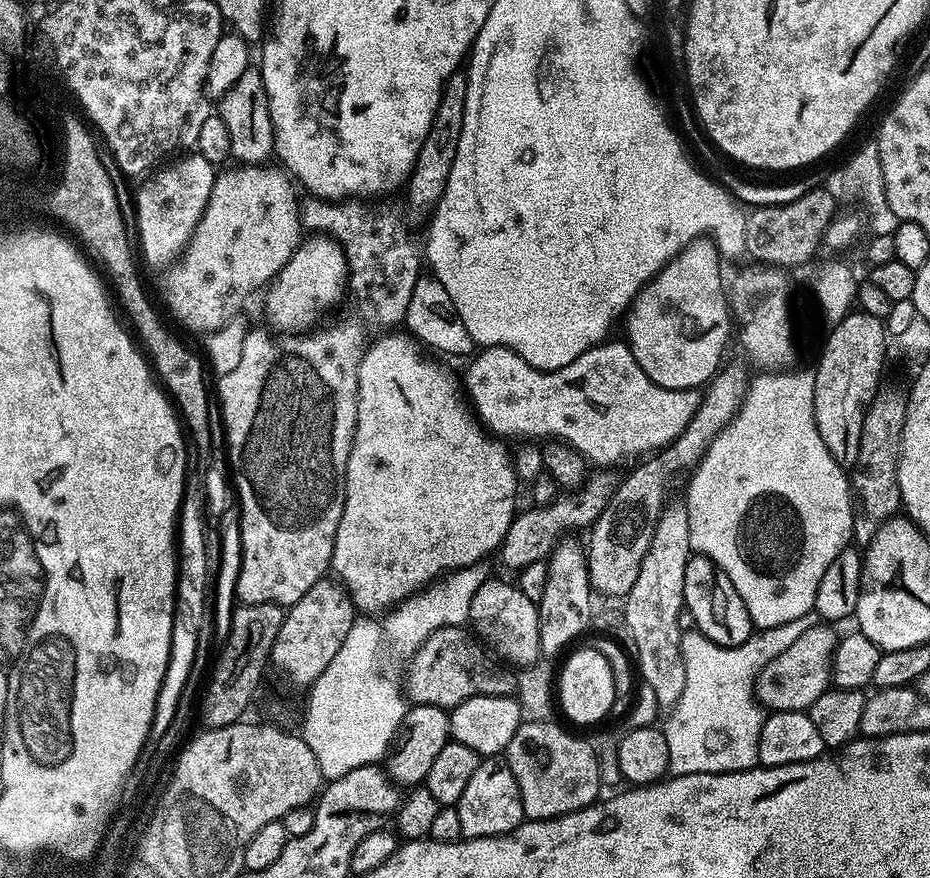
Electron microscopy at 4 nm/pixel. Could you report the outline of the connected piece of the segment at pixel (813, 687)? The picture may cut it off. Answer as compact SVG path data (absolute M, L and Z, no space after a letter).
M818 622L815 627L806 630L798 642L786 646L778 658L769 662L756 675L756 698L765 709L772 712L807 712L832 684L832 662L838 632L827 623Z

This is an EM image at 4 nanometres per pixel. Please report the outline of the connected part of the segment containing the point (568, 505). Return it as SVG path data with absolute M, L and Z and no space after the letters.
M596 470L580 485L575 494L564 494L545 508L528 506L528 509L517 511L512 518L510 530L498 549L500 564L509 568L512 574L518 574L526 566L539 560L547 561L561 539L569 535L571 528L587 529L602 514L602 510L612 503L612 495L618 487L618 476L612 470Z

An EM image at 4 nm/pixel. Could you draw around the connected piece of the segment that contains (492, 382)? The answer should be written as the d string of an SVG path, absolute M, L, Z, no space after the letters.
M623 339L611 340L584 349L574 362L562 364L553 372L538 370L526 356L514 354L514 350L509 348L481 347L480 353L477 351L467 361L469 364L464 376L462 372L462 388L472 411L493 437L521 436L519 439L524 442L544 442L555 438L571 451L580 453L585 461L592 463L593 460L596 466L616 466L612 464L620 464L631 456L655 453L677 440L686 430L690 418L694 418L702 392L700 388L658 386L658 382L651 380L646 370L638 366L631 348Z

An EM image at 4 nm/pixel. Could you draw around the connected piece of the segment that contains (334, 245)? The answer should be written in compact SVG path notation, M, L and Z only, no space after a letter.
M327 234L309 237L309 240L308 237L301 239L291 258L263 293L267 323L280 334L307 333L317 325L316 319L327 308L334 307L349 291L348 259L343 244Z

